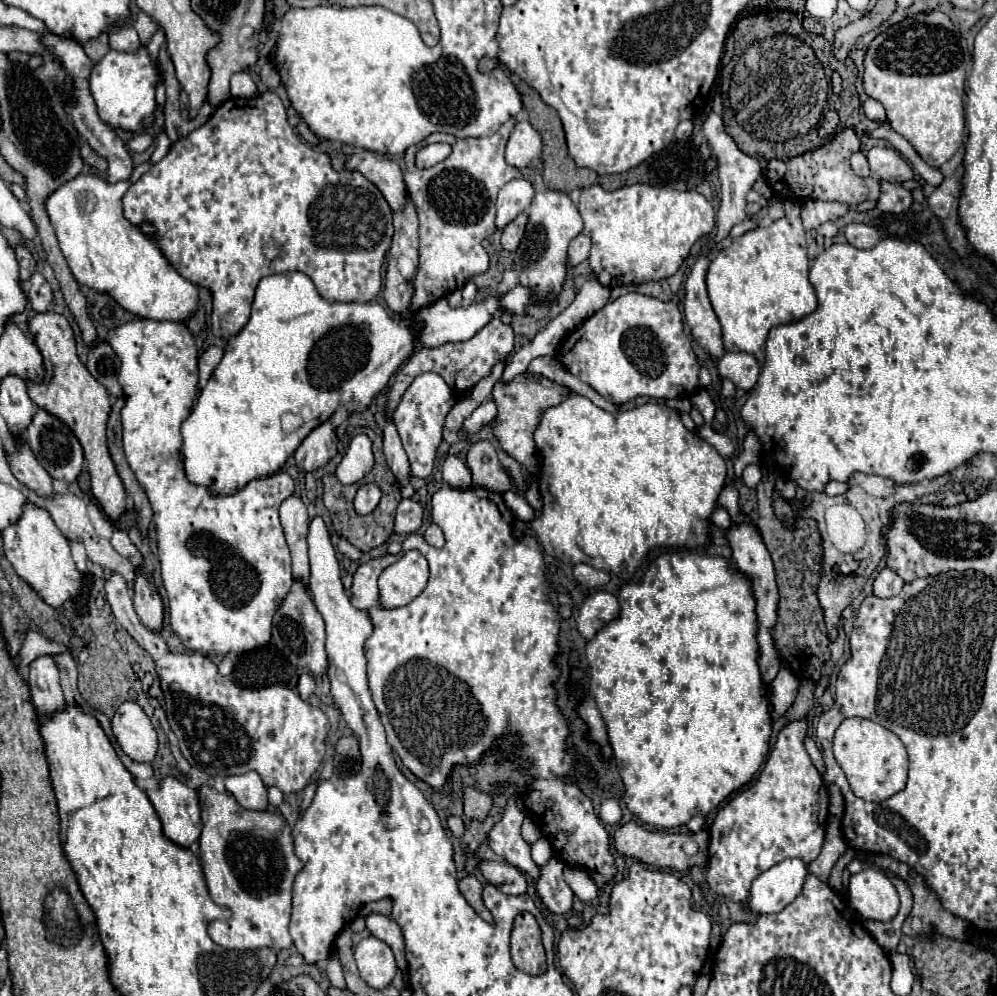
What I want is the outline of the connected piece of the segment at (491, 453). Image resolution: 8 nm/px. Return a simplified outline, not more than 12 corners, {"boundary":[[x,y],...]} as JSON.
{"boundary":[[488,441],[472,443],[466,463],[474,487],[496,493],[510,479]]}

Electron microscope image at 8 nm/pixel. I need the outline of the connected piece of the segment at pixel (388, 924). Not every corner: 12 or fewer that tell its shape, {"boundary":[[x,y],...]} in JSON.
{"boundary":[[366,915],[370,933],[394,951],[398,969],[406,971],[404,935],[388,915]]}

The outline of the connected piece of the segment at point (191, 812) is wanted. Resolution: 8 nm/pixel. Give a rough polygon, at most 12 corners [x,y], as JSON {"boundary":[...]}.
{"boundary":[[174,777],[148,797],[168,839],[198,841],[202,819],[196,789]]}

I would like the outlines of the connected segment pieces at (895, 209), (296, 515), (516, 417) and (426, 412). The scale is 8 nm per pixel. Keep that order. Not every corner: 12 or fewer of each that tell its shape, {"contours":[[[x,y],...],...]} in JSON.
{"contours":[[[880,183],[878,209],[904,213],[912,195],[902,185]],[[300,497],[280,505],[294,579],[308,585],[310,517]],[[542,375],[496,383],[492,423],[502,449],[540,469],[534,431],[572,391]],[[422,373],[392,415],[414,477],[432,473],[444,417],[446,381]]]}

